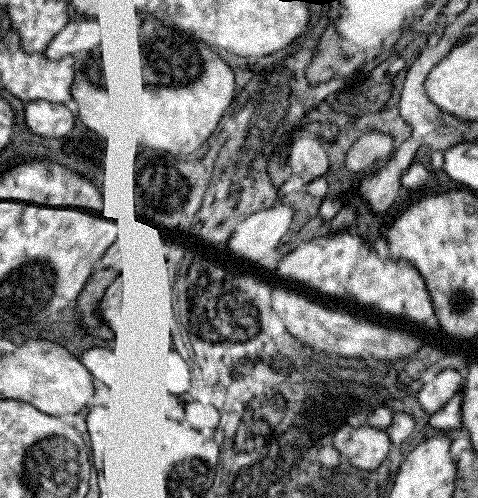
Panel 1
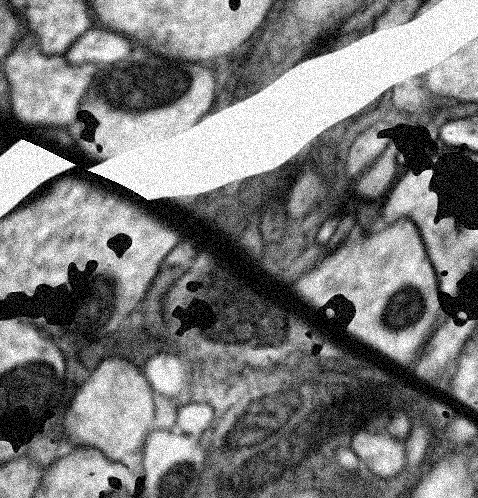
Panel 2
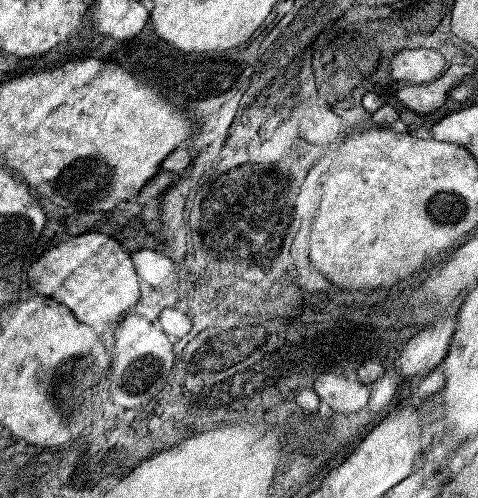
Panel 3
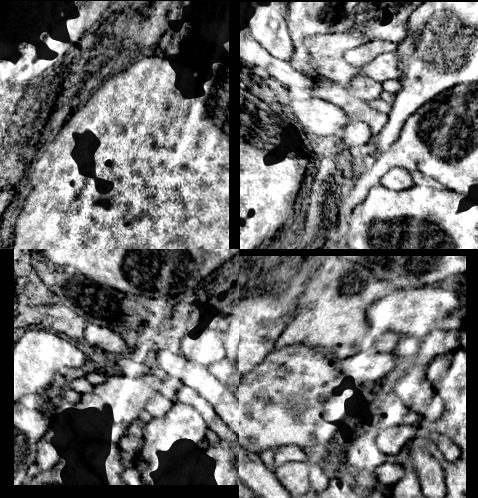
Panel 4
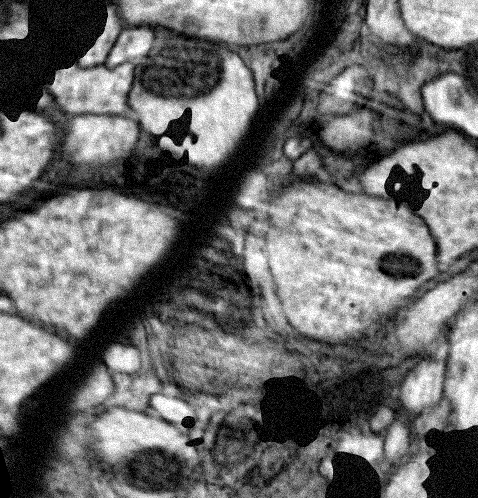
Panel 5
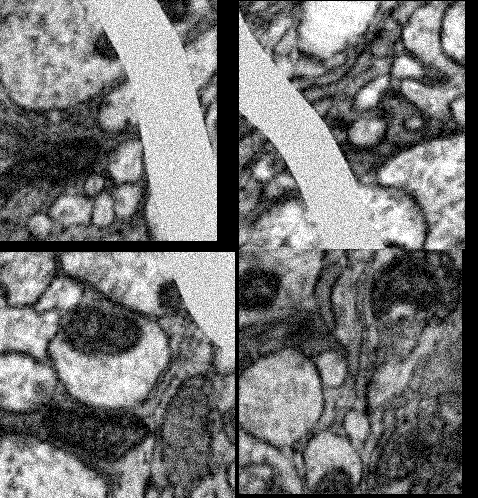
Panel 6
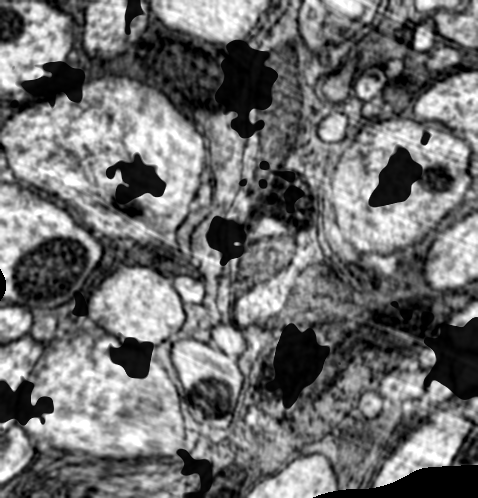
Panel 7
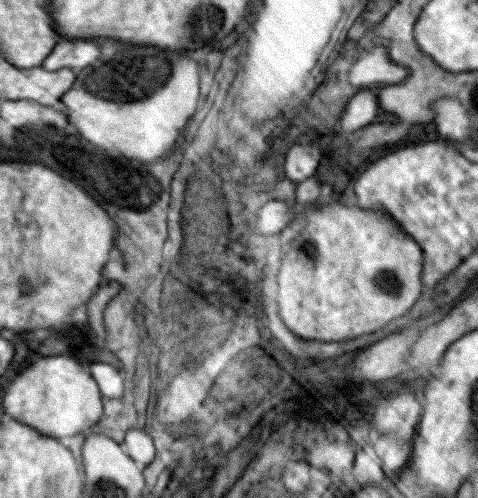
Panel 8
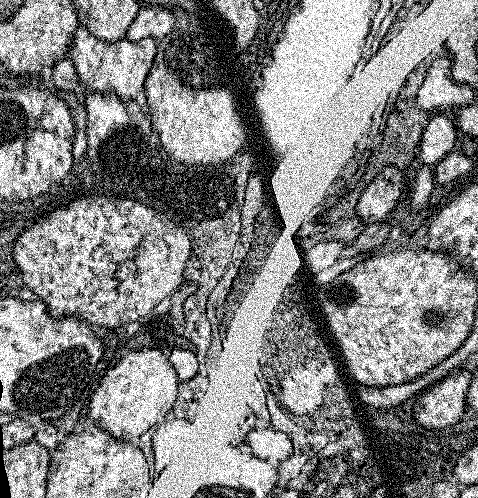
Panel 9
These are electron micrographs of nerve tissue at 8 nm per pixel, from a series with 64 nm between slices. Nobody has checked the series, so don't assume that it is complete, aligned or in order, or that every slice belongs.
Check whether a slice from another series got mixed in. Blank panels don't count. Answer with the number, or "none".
4

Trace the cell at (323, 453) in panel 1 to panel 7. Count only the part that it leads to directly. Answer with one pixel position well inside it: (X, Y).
(370, 403)

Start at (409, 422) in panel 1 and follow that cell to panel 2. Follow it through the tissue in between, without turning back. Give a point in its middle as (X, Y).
(415, 449)

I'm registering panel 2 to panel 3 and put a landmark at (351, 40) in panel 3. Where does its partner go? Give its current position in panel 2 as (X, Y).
(308, 176)

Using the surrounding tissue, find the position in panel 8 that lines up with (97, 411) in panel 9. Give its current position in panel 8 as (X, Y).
(13, 407)

